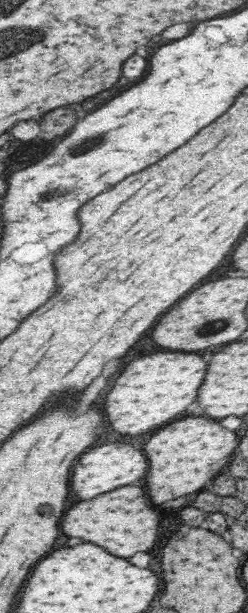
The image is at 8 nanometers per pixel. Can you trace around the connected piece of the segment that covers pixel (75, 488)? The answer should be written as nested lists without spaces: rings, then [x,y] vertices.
[[[124,442],[104,444],[98,448],[90,448],[88,452],[84,452],[80,456],[80,460],[76,460],[72,476],[70,476],[70,488],[78,498],[88,500],[98,494],[116,490],[120,486],[134,484],[134,482],[142,480],[146,472],[148,472],[148,460],[140,450],[136,450],[134,446],[124,444]]]

